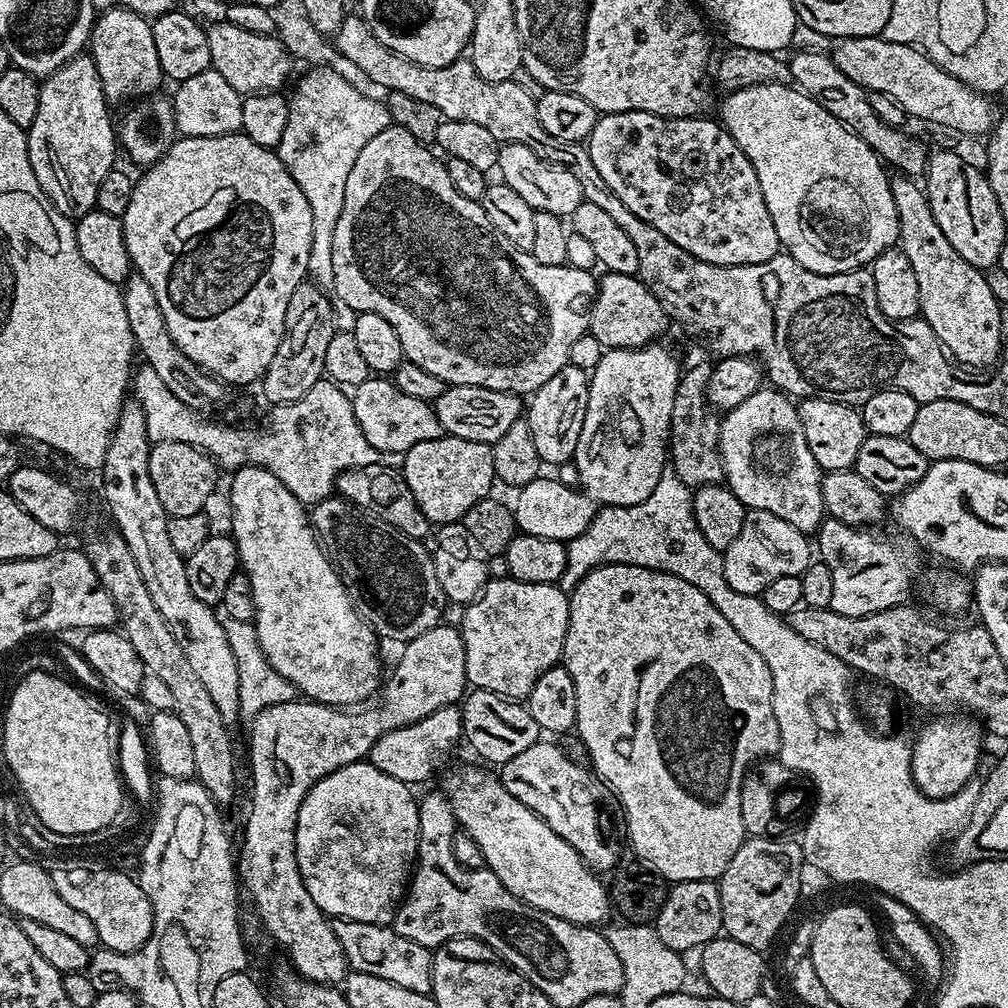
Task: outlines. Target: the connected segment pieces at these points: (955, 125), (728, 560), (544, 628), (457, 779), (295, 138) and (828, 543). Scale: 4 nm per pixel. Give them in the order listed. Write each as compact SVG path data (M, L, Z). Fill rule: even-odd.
M846 36L830 52L838 70L865 92L890 94L909 117L941 124L952 132L965 132L968 136L991 133L994 123L992 104L987 95L963 84L946 70L942 70L925 52L911 44L899 44L879 36Z
M757 508L745 511L742 530L738 530L738 538L730 542L730 546L723 549L724 557L724 577L726 582L730 582L730 590L738 594L747 596L760 596L770 586L770 582L775 582L777 578L790 578L799 576L806 570L808 564L813 563L814 548L808 545L809 537L802 530L798 530L790 522L778 518L778 514L770 514L766 510Z
M503 578L504 580L489 579L479 596L463 609L464 617L458 621L460 637L464 643L466 650L466 678L469 685L473 689L481 688L487 692L497 692L500 696L507 696L509 700L517 702L523 701L530 694L530 690L534 690L534 682L538 682L538 678L542 678L542 674L546 674L546 670L557 667L561 663L564 655L564 639L566 638L566 630L568 629L568 597L569 593L560 589L559 583L554 584L535 584L534 582L522 582L521 580L513 580L511 578Z
M460 768L442 785L457 825L478 842L489 872L506 886L514 898L554 914L566 922L600 926L610 916L610 892L601 877L589 868L578 850L570 846L538 814L534 814L506 786L495 771L484 768ZM492 771L492 772L487 772Z
M316 66L296 84L288 100L286 131L278 149L286 170L298 182L306 202L310 202L310 214L314 214L314 238L310 250L308 276L321 289L332 288L334 282L334 226L342 214L342 202L346 202L346 178L362 146L382 130L390 126L388 109L383 103L366 98L354 86L343 80L327 66Z
M831 518L825 519L818 529L818 556L822 563L830 566L830 574L834 574L834 595L830 602L838 614L865 616L896 608L909 599L907 596L912 588L912 576L903 558L896 553L890 541L872 532L875 531L865 530L858 534L856 528L856 534L848 534L848 538L844 538L844 524Z

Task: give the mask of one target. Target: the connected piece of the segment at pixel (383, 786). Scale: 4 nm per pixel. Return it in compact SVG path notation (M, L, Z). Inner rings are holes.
M361 762L326 774L304 795L296 823L298 870L325 916L391 925L416 863L420 806L412 792L398 778Z

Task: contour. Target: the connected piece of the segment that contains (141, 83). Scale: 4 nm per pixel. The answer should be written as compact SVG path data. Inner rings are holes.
M106 8L97 15L90 37L90 55L98 66L104 98L109 102L131 102L155 93L160 80L165 79L154 46L152 25L145 17L125 8Z

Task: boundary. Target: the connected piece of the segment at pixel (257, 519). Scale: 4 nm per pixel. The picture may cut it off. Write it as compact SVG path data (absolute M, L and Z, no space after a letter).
M248 464L244 468L239 468L237 472L231 473L230 480L232 480L232 485L228 488L228 500L232 503L230 536L236 544L239 567L250 578L250 586L254 590L254 602L256 603L254 623L258 642L262 646L262 654L266 654L270 666L274 666L274 670L278 670L278 674L282 674L282 678L289 680L301 697L315 700L318 704L333 704L335 708L342 708L360 706L373 699L382 684L382 676L380 680L380 652L376 649L378 637L370 625L357 614L356 608L348 596L348 591L344 588L344 583L340 581L340 576L336 572L336 565L332 563L327 551L322 547L321 541L316 535L316 529L310 523L306 505L298 498L294 498L294 494L290 494L290 490L286 490L286 486L282 486L282 482L278 482L278 478L274 478L274 474L270 474L270 470L259 468L253 464Z

